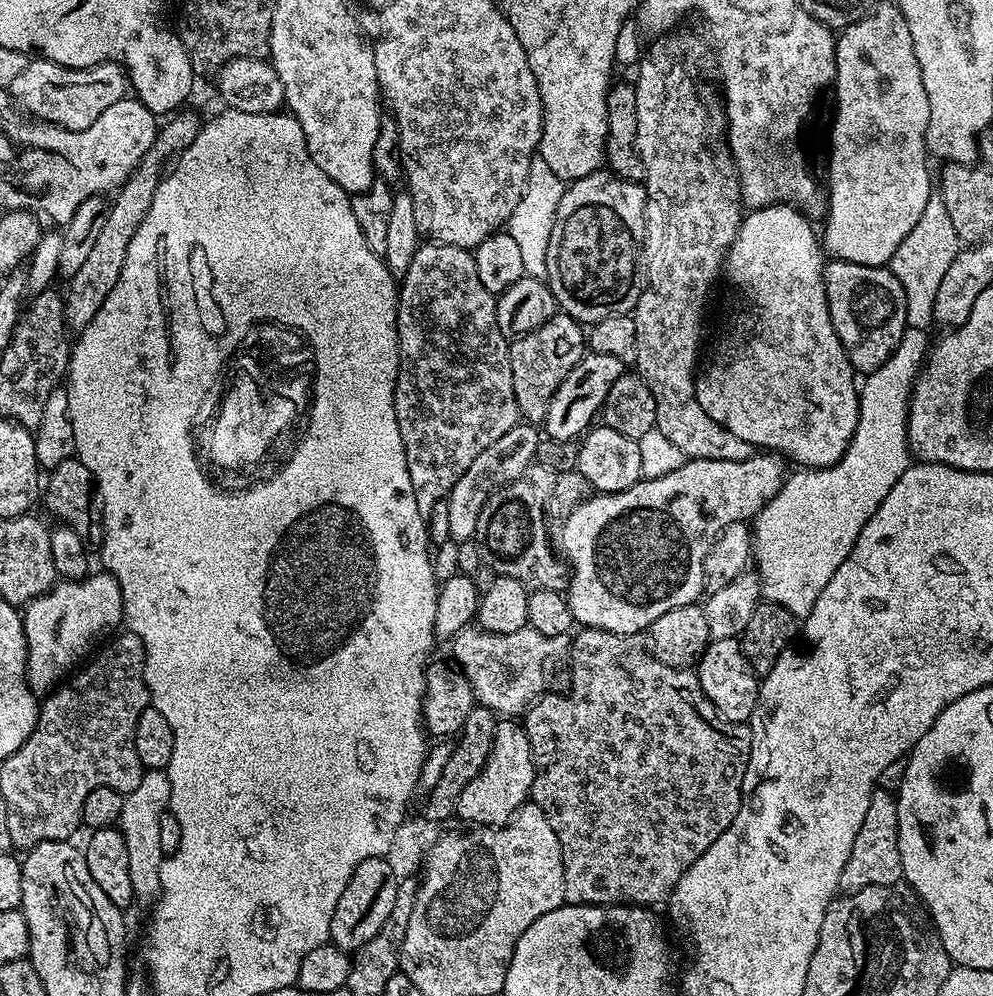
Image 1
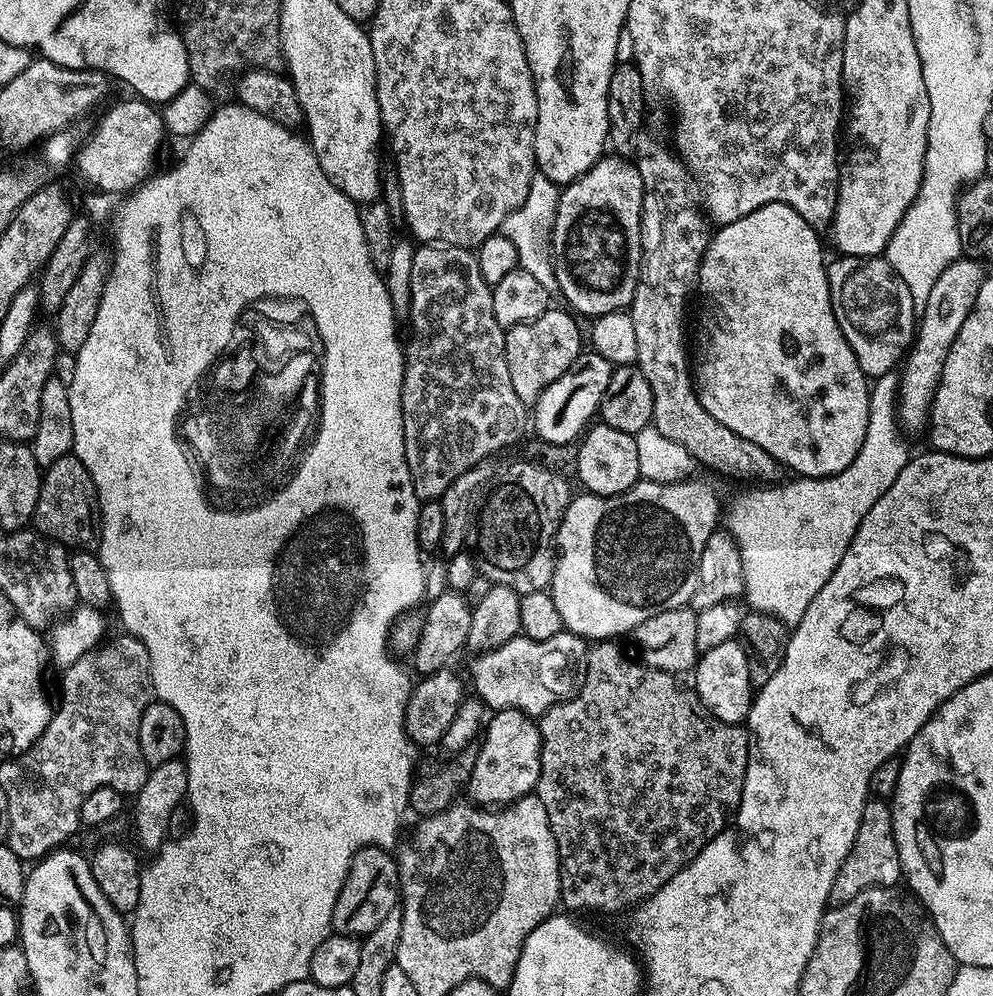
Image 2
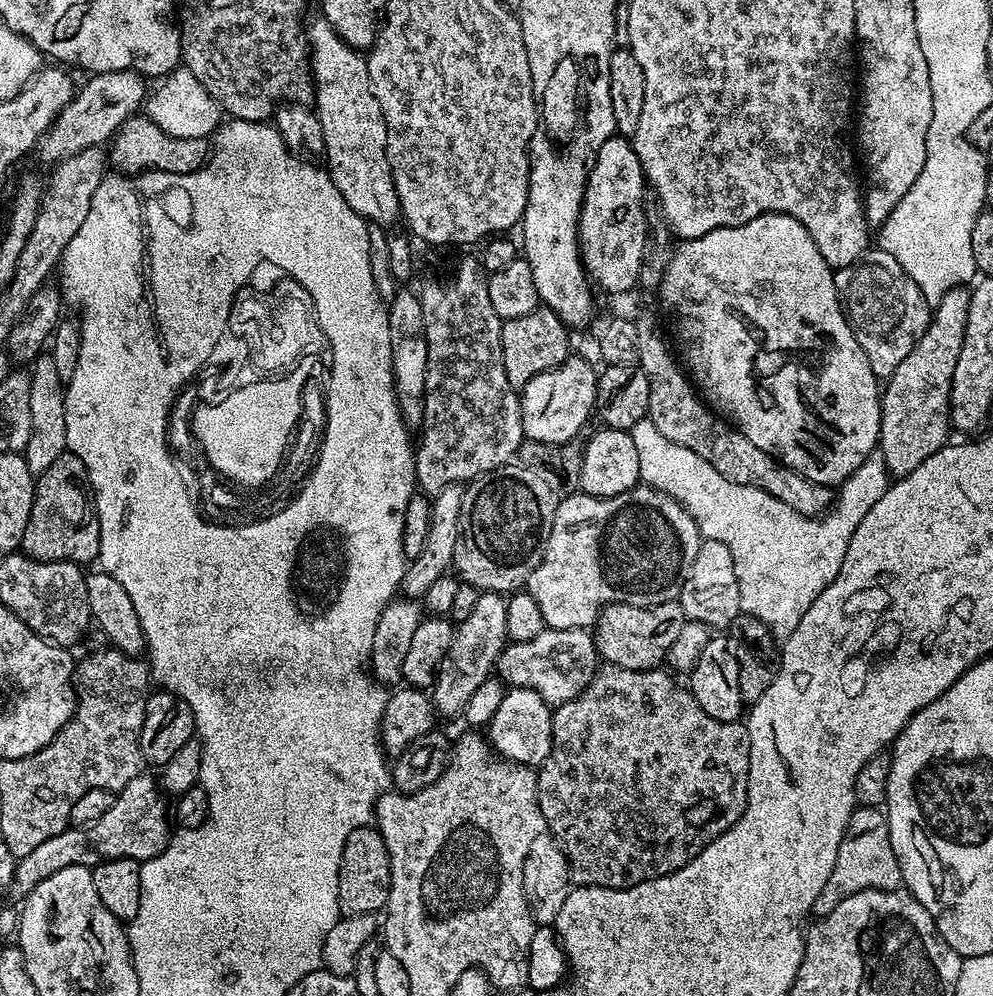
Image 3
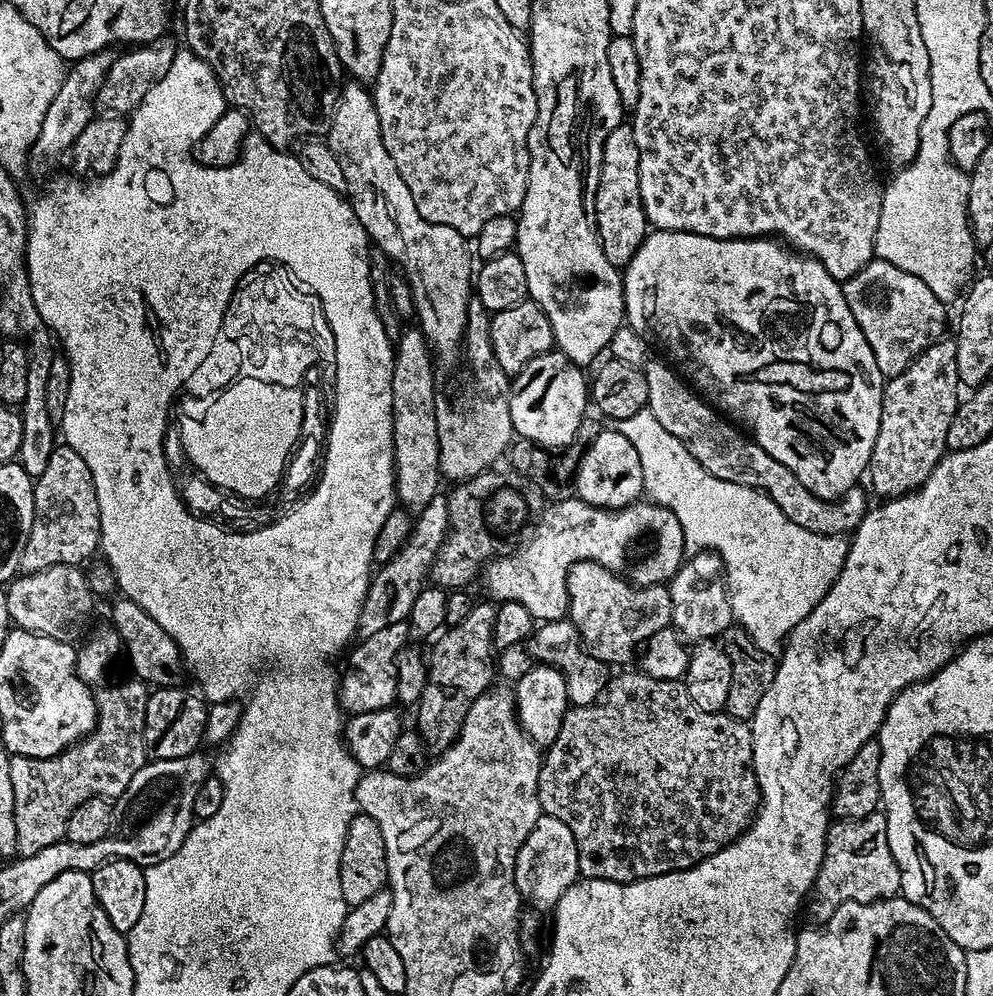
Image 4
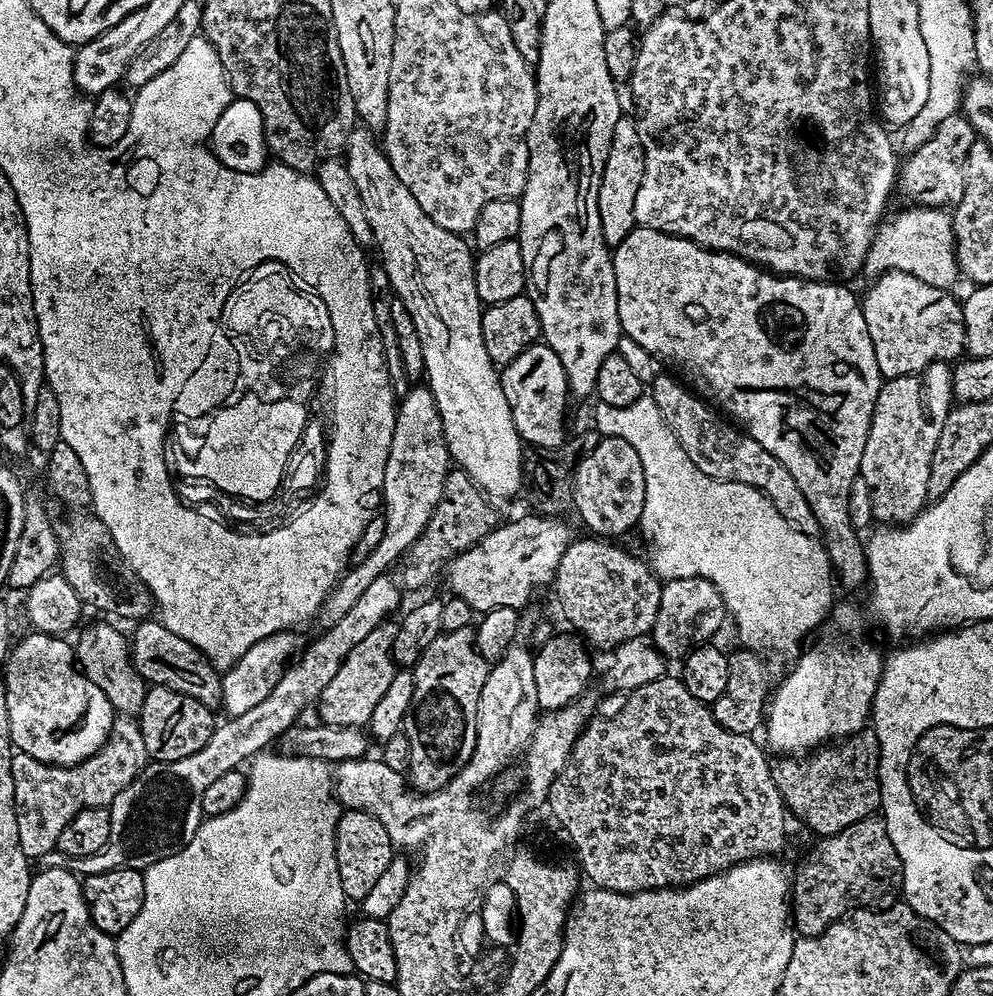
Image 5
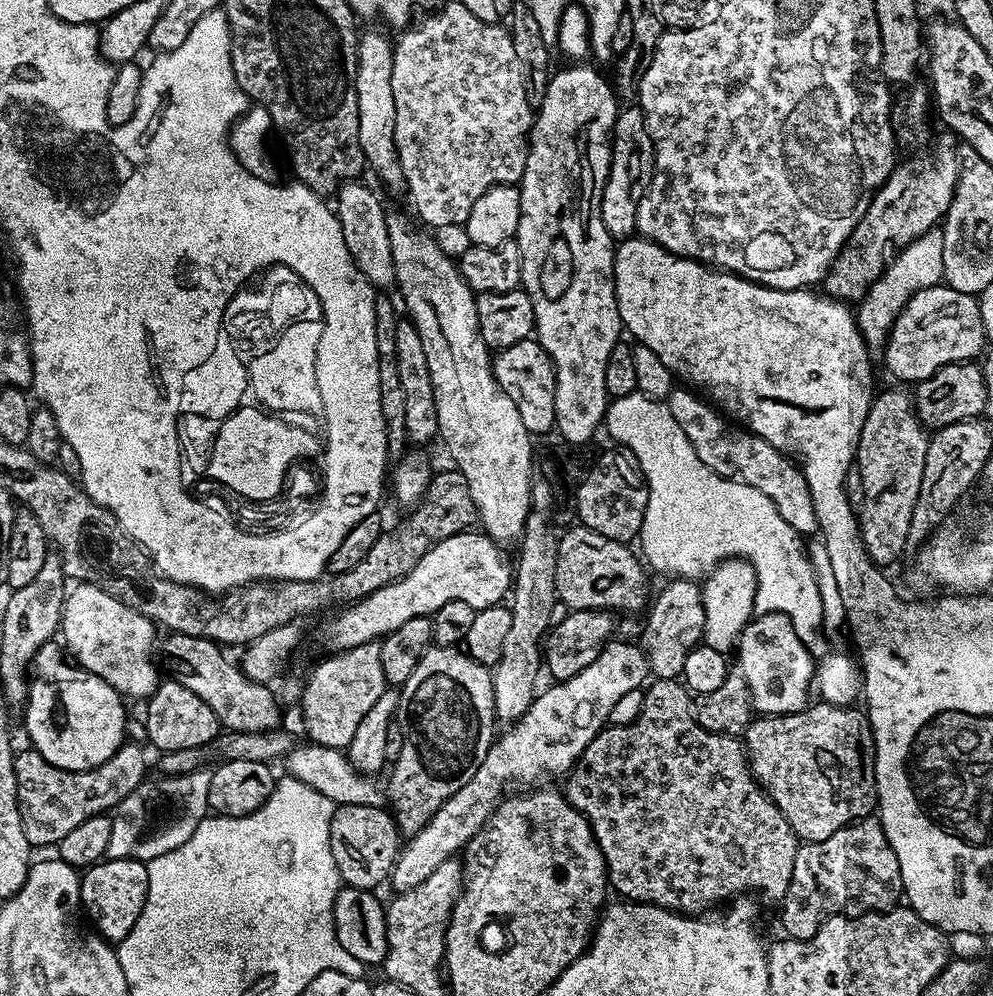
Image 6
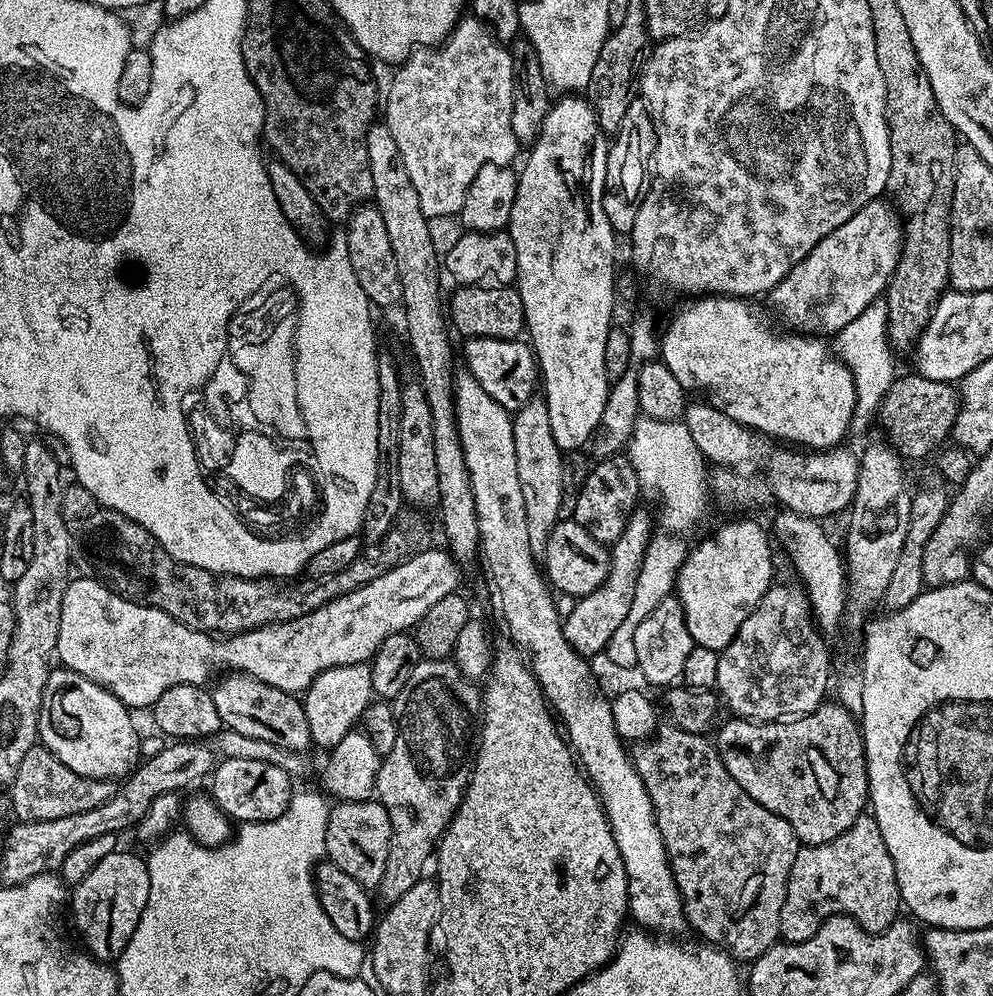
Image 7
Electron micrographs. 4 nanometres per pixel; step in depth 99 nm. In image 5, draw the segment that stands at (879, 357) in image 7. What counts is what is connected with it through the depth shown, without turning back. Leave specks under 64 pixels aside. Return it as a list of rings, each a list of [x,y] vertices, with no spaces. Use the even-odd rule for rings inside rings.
[[[908,206],[893,218],[889,224],[883,223],[872,238],[868,256],[864,260],[865,273],[879,274],[881,272],[909,272],[914,278],[926,282],[935,288],[955,289],[956,280],[961,279],[960,267],[956,261],[956,239],[952,229],[951,215],[943,208],[921,208]]]

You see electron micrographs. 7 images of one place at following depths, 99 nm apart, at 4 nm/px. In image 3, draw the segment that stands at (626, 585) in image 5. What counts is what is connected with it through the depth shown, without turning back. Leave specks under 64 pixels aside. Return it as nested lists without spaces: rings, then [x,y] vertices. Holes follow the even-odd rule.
[[[675,600],[645,608],[629,604],[607,604],[600,610],[594,625],[596,651],[604,664],[650,672],[659,669],[667,661],[668,652],[674,646],[678,634],[682,634],[684,623],[684,611]]]

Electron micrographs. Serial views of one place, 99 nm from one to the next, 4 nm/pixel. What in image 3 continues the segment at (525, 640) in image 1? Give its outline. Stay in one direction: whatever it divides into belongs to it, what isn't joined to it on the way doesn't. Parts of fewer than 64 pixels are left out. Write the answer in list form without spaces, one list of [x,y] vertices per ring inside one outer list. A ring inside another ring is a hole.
[[[545,627],[538,638],[530,642],[509,643],[498,661],[498,676],[505,685],[513,688],[535,688],[542,694],[542,698],[549,706],[565,704],[576,696],[581,696],[590,686],[598,667],[598,653],[596,641],[591,631],[583,628],[571,628],[570,630],[558,630]]]

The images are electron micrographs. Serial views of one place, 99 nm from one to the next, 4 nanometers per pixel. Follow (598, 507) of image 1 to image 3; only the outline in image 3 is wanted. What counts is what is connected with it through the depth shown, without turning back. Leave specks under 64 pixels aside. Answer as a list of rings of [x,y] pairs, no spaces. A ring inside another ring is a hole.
[[[637,486],[630,489],[629,492],[623,492],[617,496],[585,496],[583,494],[565,496],[557,503],[552,529],[544,547],[544,557],[534,570],[534,574],[530,574],[526,591],[534,598],[534,602],[538,602],[538,606],[542,610],[542,618],[547,627],[557,628],[558,630],[570,630],[571,628],[588,630],[595,625],[600,610],[606,607],[607,604],[629,604],[630,606],[645,608],[662,602],[670,602],[671,600],[679,601],[682,582],[686,582],[686,574],[690,574],[690,566],[694,566],[694,558],[698,558],[701,539],[694,518],[690,518],[690,514],[678,501],[647,486]]]

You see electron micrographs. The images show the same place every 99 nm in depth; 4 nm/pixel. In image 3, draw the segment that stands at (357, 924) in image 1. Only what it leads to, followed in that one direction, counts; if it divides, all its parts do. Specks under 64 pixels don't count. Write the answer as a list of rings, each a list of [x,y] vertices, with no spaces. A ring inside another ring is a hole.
[[[375,826],[356,828],[350,838],[346,838],[346,846],[342,846],[338,878],[338,906],[341,916],[383,913],[388,906],[391,881],[390,854],[386,850],[380,829]]]

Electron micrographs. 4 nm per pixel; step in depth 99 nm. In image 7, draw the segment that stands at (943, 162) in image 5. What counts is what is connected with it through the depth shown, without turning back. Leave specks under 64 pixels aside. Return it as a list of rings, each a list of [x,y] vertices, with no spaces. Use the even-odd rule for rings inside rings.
[[[877,198],[870,201],[854,218],[842,222],[838,230],[826,234],[810,254],[794,270],[784,272],[772,292],[772,304],[776,308],[784,308],[784,320],[789,324],[789,329],[800,334],[835,334],[841,332],[866,306],[881,299],[888,287],[888,280],[894,274],[896,263],[900,257],[900,247],[904,245],[904,225],[902,217],[887,199]]]

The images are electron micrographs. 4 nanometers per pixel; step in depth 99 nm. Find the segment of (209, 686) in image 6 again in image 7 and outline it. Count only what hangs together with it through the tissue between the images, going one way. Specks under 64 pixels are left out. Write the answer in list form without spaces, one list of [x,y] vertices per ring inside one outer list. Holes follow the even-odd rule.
[[[243,674],[225,675],[215,684],[216,688],[211,689],[214,706],[218,709],[221,725],[227,731],[246,734],[246,738],[258,738],[297,754],[311,747],[311,732],[303,701],[297,695]]]

